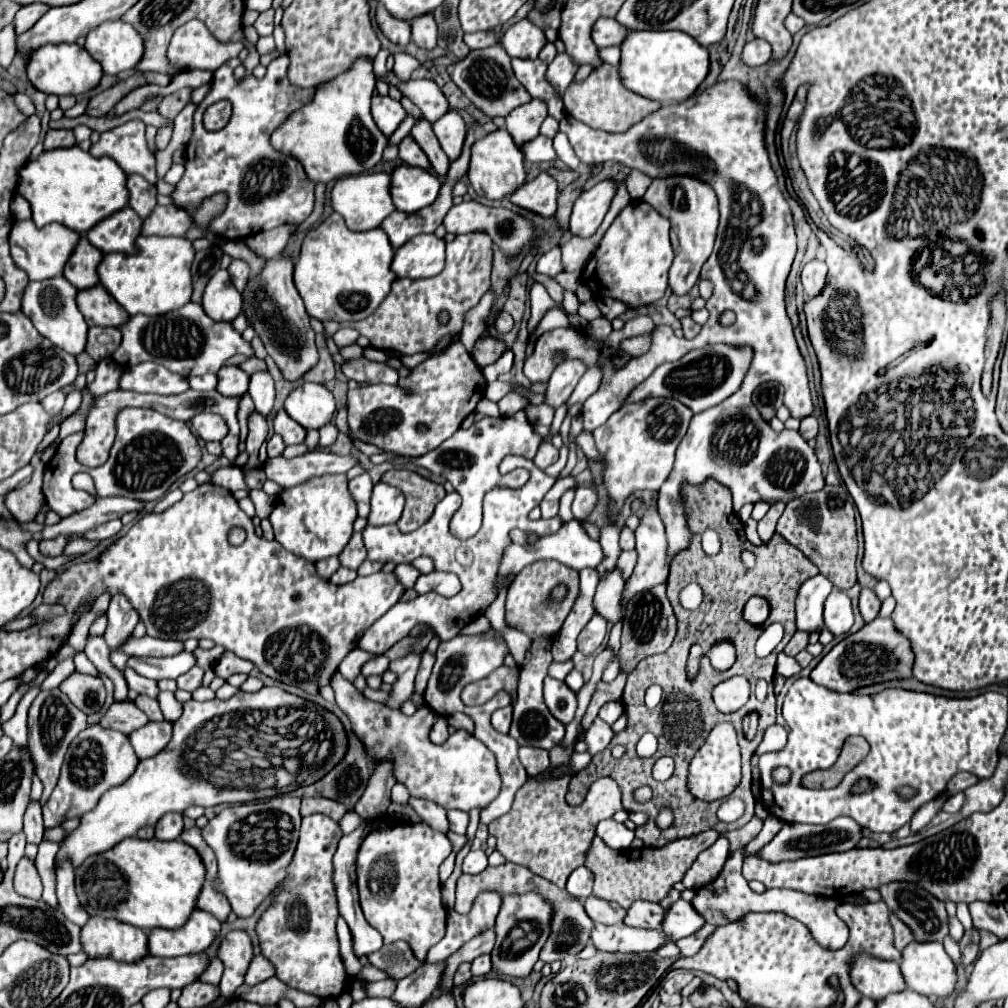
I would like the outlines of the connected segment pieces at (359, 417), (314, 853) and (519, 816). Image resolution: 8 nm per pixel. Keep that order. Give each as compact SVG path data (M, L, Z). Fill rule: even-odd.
M456 341L450 343L444 351L434 353L420 365L416 365L408 377L400 377L400 383L394 385L368 385L354 391L348 391L348 429L354 439L360 439L364 443L372 443L384 451L420 457L432 451L434 447L440 447L448 437L452 437L462 421L476 409L478 401L484 397L486 391L486 379L472 359L472 355L466 351L466 347ZM424 425L426 431L418 431L418 427Z
M308 815L302 819L300 841L288 867L288 879L256 927L262 955L274 963L276 977L288 987L320 999L338 999L350 987L338 953L338 907L332 887L332 857L342 835L340 825L330 817Z
M570 775L556 781L526 781L512 803L512 809L488 825L488 833L498 839L496 849L510 861L528 867L532 873L544 877L556 887L564 889L566 879L574 869L584 865L584 855L594 839L598 821L612 817L622 809L620 789L610 777L602 777L590 787L586 801L578 807L570 807L564 801Z

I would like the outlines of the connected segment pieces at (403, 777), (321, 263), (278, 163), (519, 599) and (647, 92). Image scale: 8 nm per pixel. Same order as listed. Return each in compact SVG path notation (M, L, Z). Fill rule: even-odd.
M336 671L330 679L338 707L350 717L352 729L364 739L368 757L376 761L394 759L396 779L402 781L412 797L422 797L440 803L444 809L470 811L474 807L488 807L500 793L500 773L494 755L468 731L456 731L446 743L434 745L429 739L431 718L438 716L429 707L418 709L412 717L392 711L382 703L368 701L348 679Z
M332 213L328 219L324 219L318 227L310 229L302 241L302 251L300 257L296 261L294 267L294 285L304 301L306 313L314 319L320 321L360 321L368 315L372 315L372 311L376 311L376 307L384 301L384 297L390 291L392 281L396 279L396 275L390 269L394 257L394 249L386 237L386 233L378 227L378 229L370 229L370 231L350 231L344 223L344 219L336 213Z
M282 55L268 65L268 71L262 79L256 79L254 75L250 75L250 77L244 77L242 81L238 81L238 79L234 79L234 73L232 73L234 69L224 63L220 69L214 71L212 89L194 111L194 131L192 131L192 137L186 145L186 171L184 171L182 179L176 183L176 187L172 191L172 199L178 207L186 210L194 221L194 213L204 199L208 199L216 193L226 193L228 195L228 209L210 221L210 231L214 235L218 235L220 239L238 241L238 239L250 237L252 233L268 231L268 229L280 227L284 223L290 223L290 225L302 223L314 209L314 183L304 175L304 167L300 165L298 159L294 159L292 155L284 155L284 153L276 151L270 143L270 135L294 111L298 111L300 107L310 103L314 93L316 93L314 87L310 87L310 89L294 87L286 77L286 69L288 69L288 55ZM220 99L228 99L232 103L234 115L230 117L230 123L222 131L210 133L202 125L202 113L206 111L206 107L210 107L212 103L216 103Z
M552 559L534 561L528 567L524 567L524 571L520 571L520 575L514 579L514 583L508 589L508 595L506 595L506 625L526 633L530 639L538 639L538 637L544 637L544 635L556 637L558 631L562 629L564 619L572 611L578 595L580 595L580 587L578 587L578 571L576 569L562 565L562 563L556 563ZM558 585L566 587L566 595L564 595L562 601L552 601L550 593Z
M630 31L620 45L620 81L628 91L666 103L688 99L708 75L708 49L682 31Z

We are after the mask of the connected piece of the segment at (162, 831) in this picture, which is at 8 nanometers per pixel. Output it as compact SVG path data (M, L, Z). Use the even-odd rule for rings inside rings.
M166 813L166 815L156 823L156 839L160 839L160 841L178 839L182 831L184 831L182 813Z

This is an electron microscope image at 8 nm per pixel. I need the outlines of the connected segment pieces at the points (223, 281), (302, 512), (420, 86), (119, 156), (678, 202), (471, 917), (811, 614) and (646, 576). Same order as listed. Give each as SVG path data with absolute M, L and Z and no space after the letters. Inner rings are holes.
M218 271L206 285L202 307L214 321L234 321L242 313L242 295L232 287L228 271Z
M320 475L306 483L286 487L270 513L276 541L290 553L302 555L308 561L320 561L332 555L340 555L352 537L352 525L358 517L356 501L348 491L346 475Z
M388 71L384 77L376 77L382 79L388 85L398 87L398 91L408 97L424 115L424 119L428 119L430 123L434 123L436 119L440 119L440 115L444 115L444 111L448 111L448 101L442 95L440 87L430 81L430 79L408 79L408 81L400 81L392 71Z
M132 119L120 127L114 127L100 135L100 141L90 147L94 157L110 157L114 159L126 175L138 173L148 183L156 183L154 171L154 153L148 149L144 137L144 123L140 119Z
M670 175L662 179L652 179L644 199L672 223L670 241L674 247L674 263L670 267L670 287L674 293L688 293L700 277L700 269L712 253L718 227L718 199L714 189L702 179L688 175Z
M482 891L476 897L476 903L472 905L470 913L460 915L452 911L448 915L446 937L428 951L428 961L436 963L436 961L448 959L468 939L472 939L472 935L486 931L488 927L494 927L496 915L500 911L500 903L502 903L502 897L496 891Z
M816 575L810 581L804 581L796 599L796 625L798 631L814 633L824 629L822 605L826 595L832 591L832 583L824 575Z
M646 505L644 513L640 517L640 525L634 531L636 533L636 553L638 563L634 567L634 573L624 585L620 605L626 607L628 601L658 583L666 583L668 567L664 567L664 555L666 555L666 539L664 539L664 525L660 521L660 515L656 511L656 505Z

